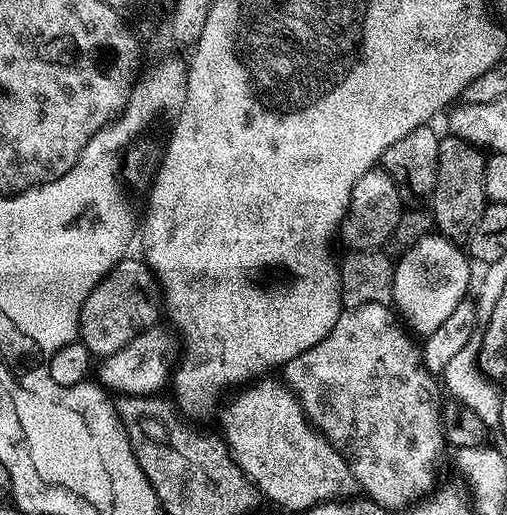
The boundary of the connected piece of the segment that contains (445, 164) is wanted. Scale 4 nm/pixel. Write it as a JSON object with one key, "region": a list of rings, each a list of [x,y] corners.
{"region":[[[452,135],[441,137],[439,167],[431,198],[431,212],[436,232],[449,241],[464,242],[483,215],[487,204],[483,191],[485,159],[486,154],[477,146]]]}

